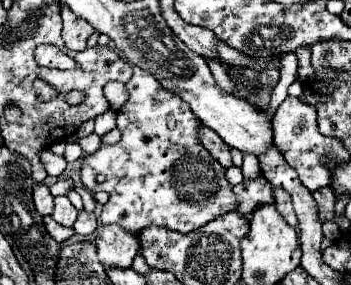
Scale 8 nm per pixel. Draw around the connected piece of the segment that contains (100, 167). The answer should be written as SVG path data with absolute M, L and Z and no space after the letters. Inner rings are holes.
M134 67L132 79L126 83L126 87L130 91L130 99L118 111L118 129L122 133L122 139L116 145L102 143L98 151L86 155L82 163L84 187L92 193L106 191L110 195L110 201L102 207L100 223L124 225L124 229L128 229L130 233L140 233L148 225L158 225L178 233L190 233L224 213L236 211L236 195L232 193L232 185L226 181L224 169L200 145L200 121L192 113L192 109L178 95L164 89L154 79L154 75L142 71L140 67ZM100 173L108 177L106 183L96 183L96 175Z

